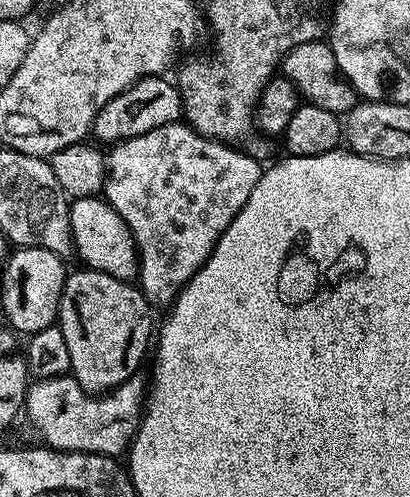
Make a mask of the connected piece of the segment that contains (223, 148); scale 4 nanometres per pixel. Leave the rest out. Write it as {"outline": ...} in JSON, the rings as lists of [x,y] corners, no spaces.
{"outline":[[[183,122],[167,123],[138,137],[121,139],[106,155],[106,201],[126,221],[140,253],[138,286],[149,307],[171,308],[216,247],[222,233],[246,205],[262,174],[261,160],[219,139],[205,139]]]}

